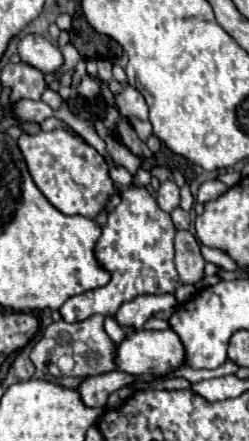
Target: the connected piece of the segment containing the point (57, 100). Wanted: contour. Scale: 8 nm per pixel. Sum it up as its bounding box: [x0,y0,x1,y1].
[41,88,63,110]

